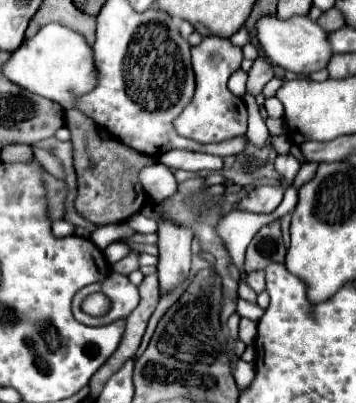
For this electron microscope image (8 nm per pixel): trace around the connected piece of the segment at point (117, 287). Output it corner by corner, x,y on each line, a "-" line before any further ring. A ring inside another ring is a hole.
111,273
105,281
87,285
73,297
73,315
77,321
81,321
85,325
107,325
107,323
113,323
115,319
127,317
137,307
137,303
139,303
137,287
127,277
123,277
119,273
-
91,293
103,293
111,301
111,309
105,315
91,317
81,311
83,299
89,297

